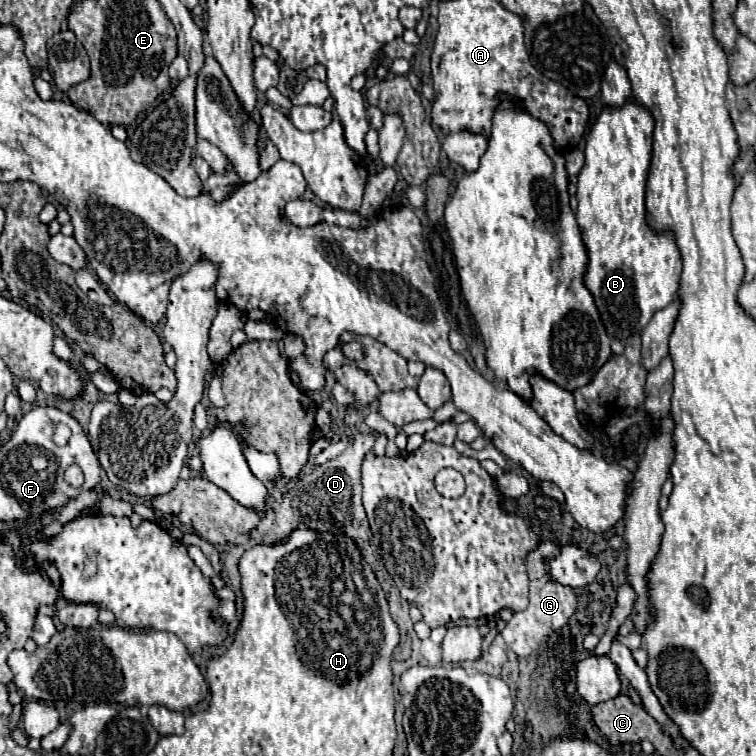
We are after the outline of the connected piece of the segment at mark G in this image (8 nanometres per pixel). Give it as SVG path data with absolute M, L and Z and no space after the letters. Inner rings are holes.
M543 542L537 550L529 552L525 556L527 564L527 576L529 576L529 606L525 612L513 614L513 618L507 622L505 630L501 632L505 644L517 654L517 656L529 656L533 650L539 648L543 640L547 640L555 630L563 628L569 620L569 616L575 612L577 606L577 594L561 584L555 584L547 576L547 564L543 562L545 556L555 556L559 552L559 546L553 542Z

